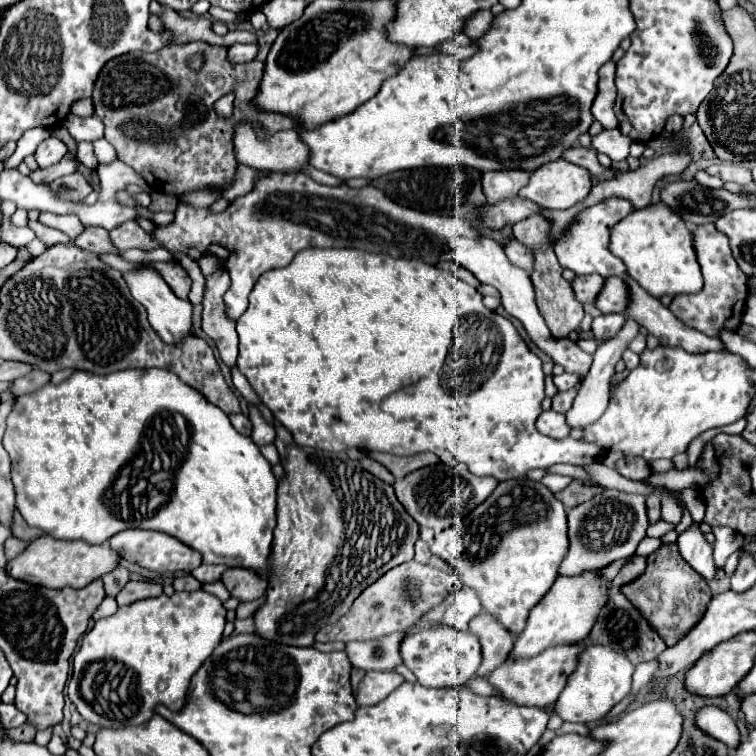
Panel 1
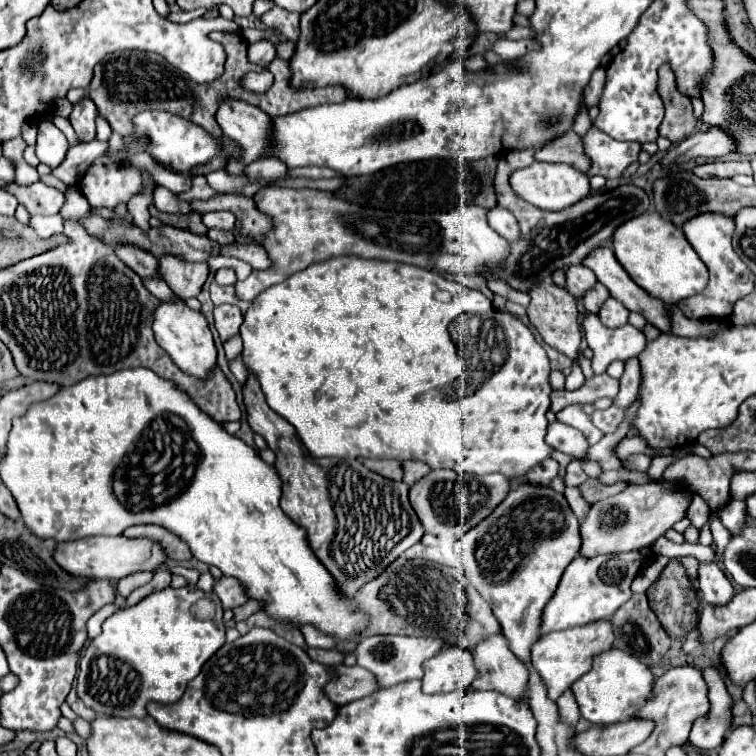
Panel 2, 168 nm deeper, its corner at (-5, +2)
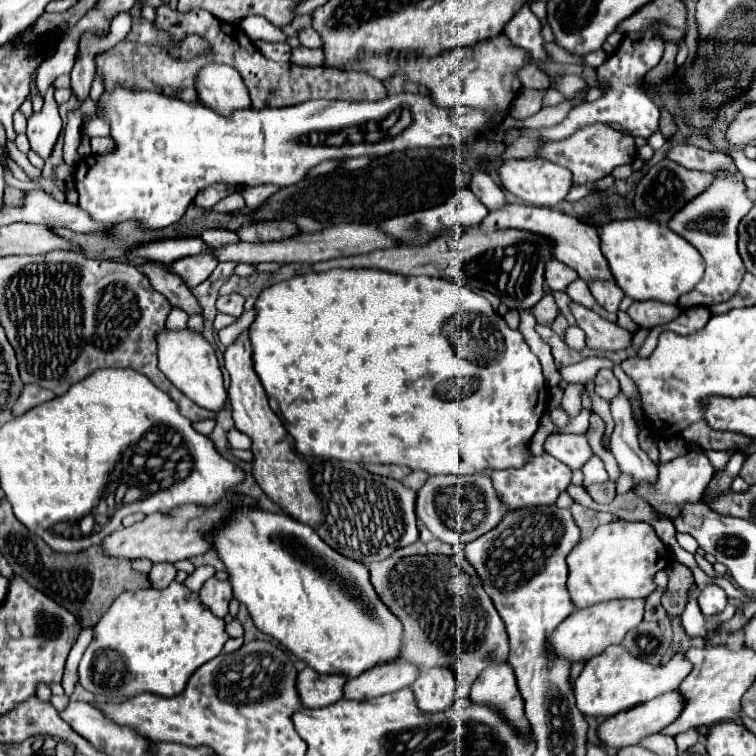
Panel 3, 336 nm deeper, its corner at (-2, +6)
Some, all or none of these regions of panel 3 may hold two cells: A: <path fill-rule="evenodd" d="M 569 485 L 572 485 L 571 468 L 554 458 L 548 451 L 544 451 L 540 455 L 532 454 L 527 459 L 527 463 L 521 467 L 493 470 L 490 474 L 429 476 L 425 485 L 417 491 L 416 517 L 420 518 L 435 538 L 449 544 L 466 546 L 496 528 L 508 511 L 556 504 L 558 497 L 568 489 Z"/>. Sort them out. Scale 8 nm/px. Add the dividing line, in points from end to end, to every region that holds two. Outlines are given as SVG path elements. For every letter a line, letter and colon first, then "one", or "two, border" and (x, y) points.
A: two, border (489, 474), (493, 491), (508, 510)

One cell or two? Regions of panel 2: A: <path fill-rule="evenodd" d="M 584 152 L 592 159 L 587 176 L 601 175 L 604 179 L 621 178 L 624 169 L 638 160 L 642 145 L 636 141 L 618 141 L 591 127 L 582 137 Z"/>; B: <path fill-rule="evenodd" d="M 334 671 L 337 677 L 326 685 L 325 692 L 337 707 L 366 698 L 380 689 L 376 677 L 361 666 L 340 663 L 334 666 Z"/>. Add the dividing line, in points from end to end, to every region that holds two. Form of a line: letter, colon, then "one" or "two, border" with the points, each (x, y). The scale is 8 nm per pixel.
A: one
B: one

